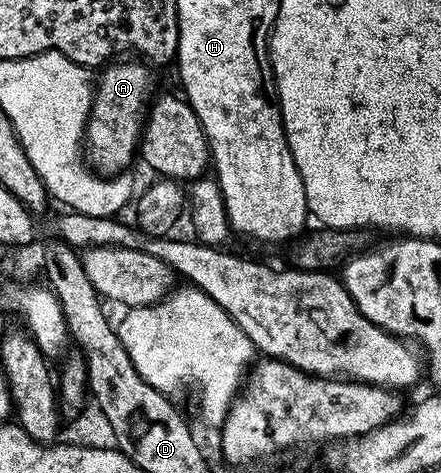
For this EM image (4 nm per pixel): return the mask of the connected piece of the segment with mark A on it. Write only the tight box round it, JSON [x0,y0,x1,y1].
[85,61,156,177]

